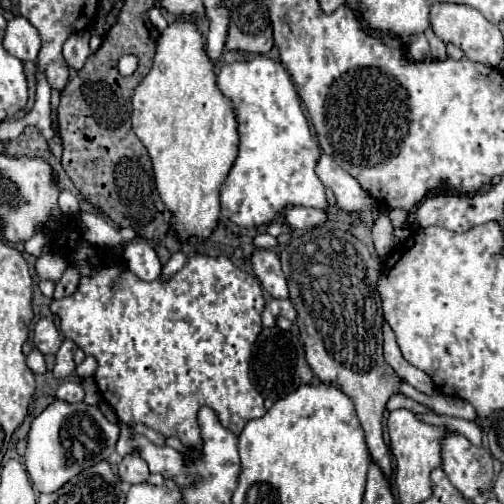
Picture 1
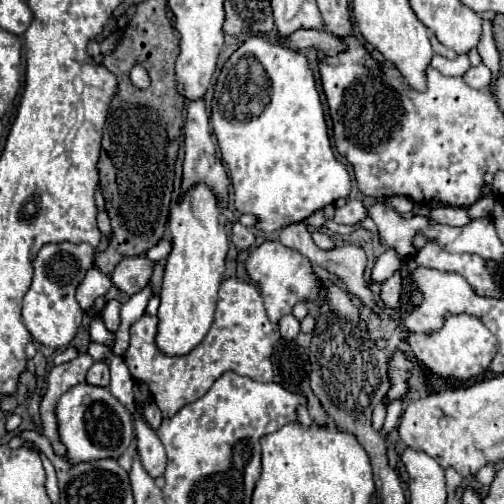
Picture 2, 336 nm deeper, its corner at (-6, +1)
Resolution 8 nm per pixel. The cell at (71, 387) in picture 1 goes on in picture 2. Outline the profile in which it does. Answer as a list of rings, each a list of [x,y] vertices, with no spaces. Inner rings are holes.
[[[94,362],[92,368],[88,370],[86,382],[88,382],[88,384],[94,384],[94,386],[104,386],[104,388],[106,388],[106,386],[110,384],[108,364],[106,364],[106,362]]]

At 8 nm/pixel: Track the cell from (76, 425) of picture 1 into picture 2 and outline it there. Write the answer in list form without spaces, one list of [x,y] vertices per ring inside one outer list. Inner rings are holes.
[[[76,384],[68,390],[56,406],[58,432],[68,448],[72,464],[90,462],[100,458],[118,458],[134,440],[134,426],[130,412],[110,394],[108,388],[92,384]]]

